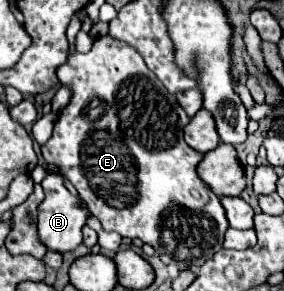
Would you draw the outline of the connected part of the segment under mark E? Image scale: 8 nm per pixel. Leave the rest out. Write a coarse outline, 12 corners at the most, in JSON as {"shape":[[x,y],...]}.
{"shape":[[106,34],[72,90],[44,160],[106,232],[164,264],[222,248],[190,118]]}

